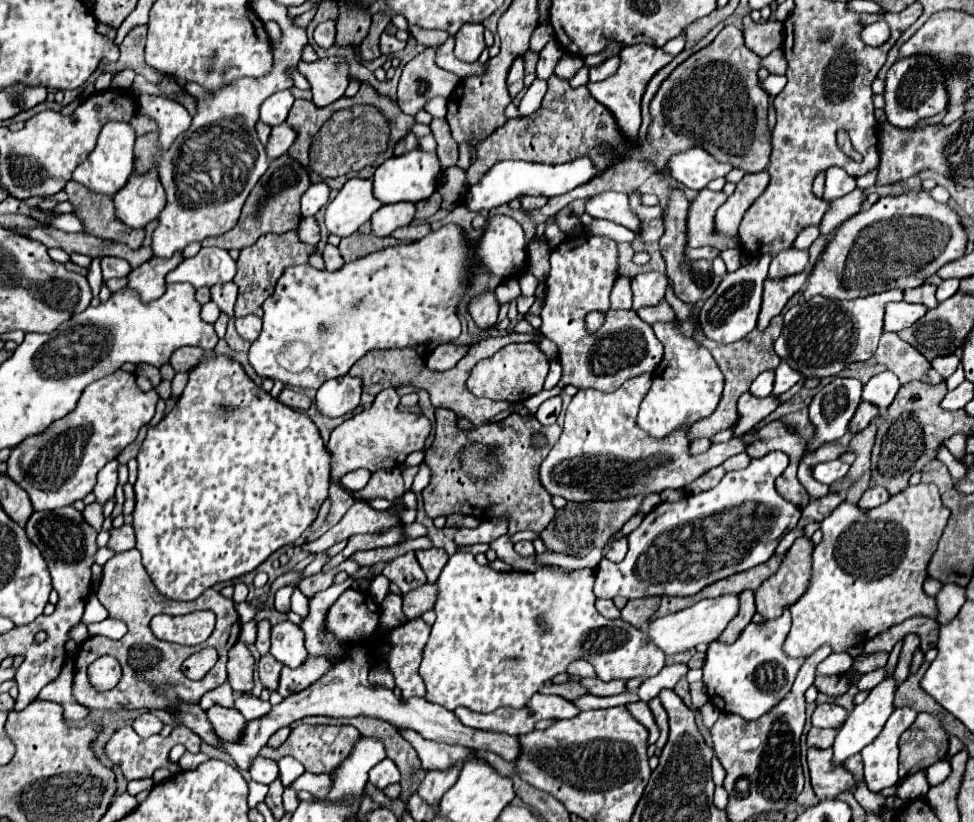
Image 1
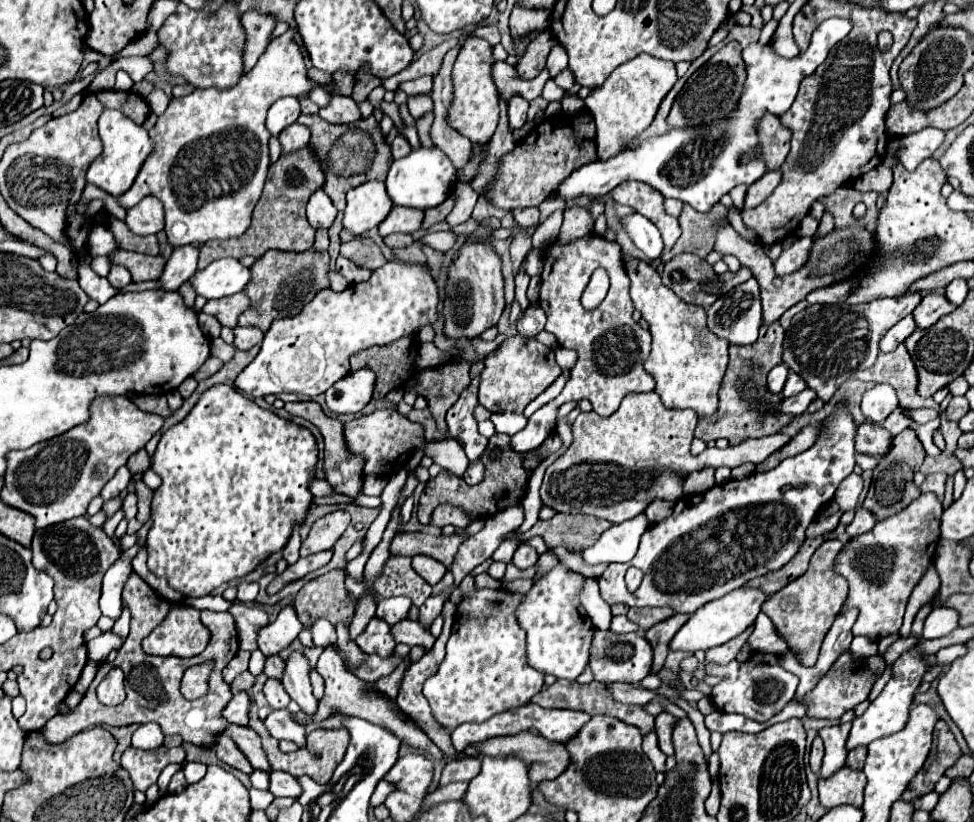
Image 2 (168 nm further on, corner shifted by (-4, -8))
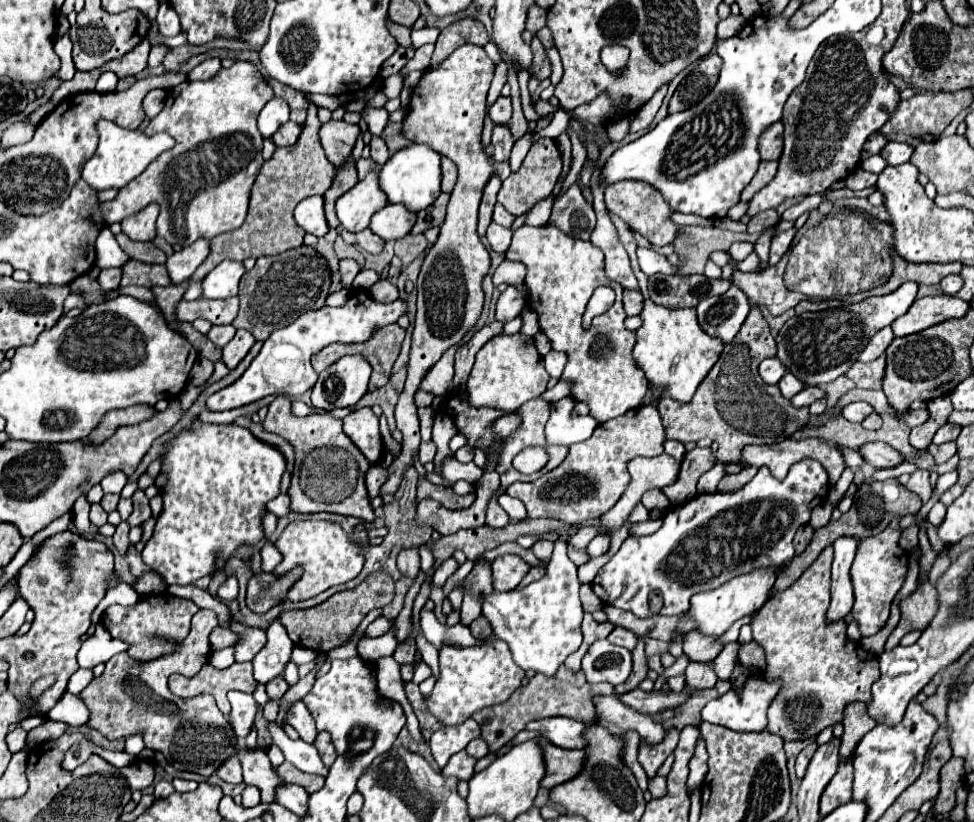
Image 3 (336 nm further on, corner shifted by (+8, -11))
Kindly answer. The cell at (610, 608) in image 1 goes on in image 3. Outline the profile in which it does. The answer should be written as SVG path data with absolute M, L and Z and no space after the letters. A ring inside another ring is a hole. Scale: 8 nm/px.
M614 628L610 632L610 636L608 636L608 642L624 646L628 650L634 650L634 646L636 646L636 634L630 632L630 630L626 630L626 628Z

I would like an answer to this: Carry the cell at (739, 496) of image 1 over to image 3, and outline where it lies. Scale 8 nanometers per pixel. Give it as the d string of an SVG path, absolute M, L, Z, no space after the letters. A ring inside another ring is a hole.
M804 458L790 466L788 476L778 480L770 474L768 468L760 468L758 474L740 490L736 492L714 492L714 494L698 494L696 498L672 506L664 514L664 524L650 536L628 536L620 550L604 564L596 578L592 580L594 594L604 602L612 604L614 608L632 610L636 616L646 618L650 616L648 598L652 592L660 592L664 606L660 612L664 616L678 616L688 610L690 598L698 592L708 592L724 582L748 574L758 568L778 568L794 558L792 538L796 530L810 520L810 512L814 506L826 500L828 488L828 472L826 468L812 458Z

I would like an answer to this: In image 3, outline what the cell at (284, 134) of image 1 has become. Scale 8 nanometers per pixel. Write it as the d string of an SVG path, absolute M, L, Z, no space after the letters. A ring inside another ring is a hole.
M288 122L288 124L284 124L284 126L280 126L280 128L276 130L276 134L272 136L272 142L274 142L278 148L280 148L280 146L292 146L292 144L298 140L300 132L302 132L302 128L300 128L298 124Z

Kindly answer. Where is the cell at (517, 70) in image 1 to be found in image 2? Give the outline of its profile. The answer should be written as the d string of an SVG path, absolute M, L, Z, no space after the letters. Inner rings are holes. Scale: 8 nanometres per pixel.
M512 97L508 103L508 125L512 131L520 129L526 123L526 113L528 113L528 101L522 97Z

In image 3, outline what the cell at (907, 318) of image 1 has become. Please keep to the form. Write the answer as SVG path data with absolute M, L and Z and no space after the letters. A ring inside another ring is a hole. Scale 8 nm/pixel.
M890 326L882 328L882 330L868 342L868 346L864 348L864 352L860 354L860 360L862 360L862 362L872 362L874 358L882 356L882 354L886 352L886 348L890 346L892 340L894 340L894 332L892 332L892 328L890 328Z

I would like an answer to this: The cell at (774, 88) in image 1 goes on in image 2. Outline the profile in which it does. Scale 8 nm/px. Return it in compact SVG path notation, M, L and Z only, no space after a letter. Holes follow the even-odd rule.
M830 17L822 21L812 33L810 47L794 59L782 59L770 45L760 45L758 41L750 43L742 51L742 59L746 63L746 89L730 117L706 127L670 129L664 135L644 139L640 145L624 149L606 161L598 159L594 163L586 163L558 187L556 195L564 199L580 195L602 197L616 185L634 179L652 185L664 197L678 199L700 213L708 213L722 199L722 195L730 193L730 189L740 183L752 185L766 173L766 163L760 155L760 141L756 131L758 119L764 113L778 117L786 113L796 99L800 81L814 73L820 63L824 63L828 51L840 39L844 39L850 29L852 21L846 17Z

